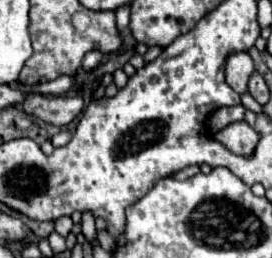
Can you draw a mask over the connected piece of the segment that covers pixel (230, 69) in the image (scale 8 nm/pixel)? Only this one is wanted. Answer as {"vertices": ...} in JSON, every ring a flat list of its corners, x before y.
{"vertices":[[237,52,231,54,227,60,227,68,225,68,225,78,227,84,237,92,237,94,245,94,247,92,247,84,249,84,249,76,255,72,253,68,253,60,247,52]]}

